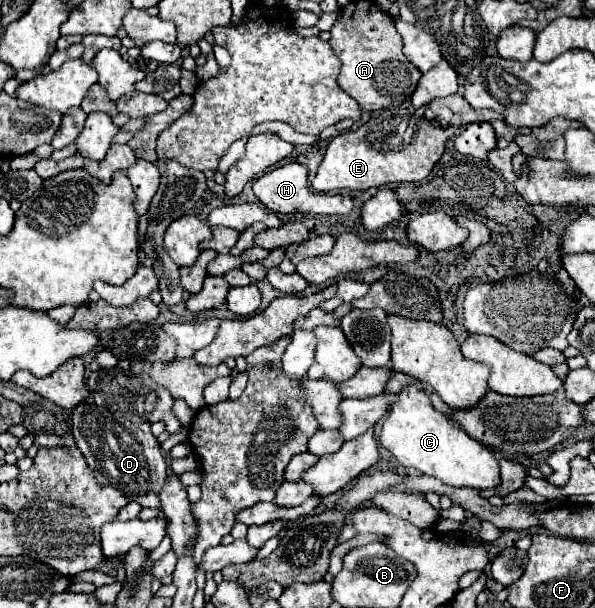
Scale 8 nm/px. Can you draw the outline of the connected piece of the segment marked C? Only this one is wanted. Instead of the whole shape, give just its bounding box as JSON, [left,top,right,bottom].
[379,387,499,489]

